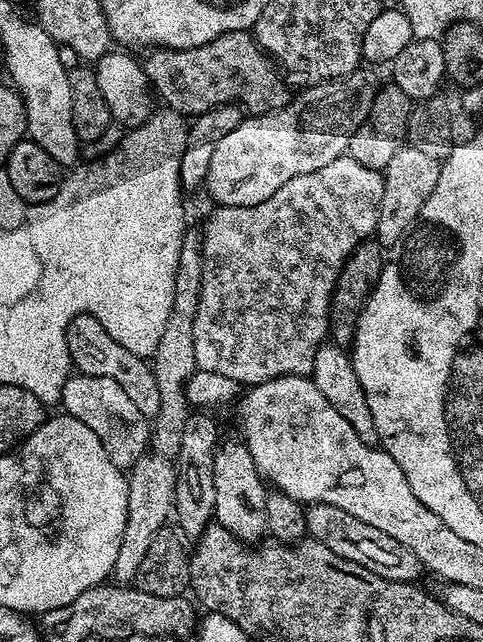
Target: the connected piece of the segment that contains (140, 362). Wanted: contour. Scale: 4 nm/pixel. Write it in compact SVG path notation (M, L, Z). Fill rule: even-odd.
M81 314L72 319L68 326L68 349L72 355L75 371L81 376L105 376L114 378L118 386L130 397L130 402L138 406L144 416L155 418L160 409L158 382L154 378L149 361L138 354L130 354L122 342L114 342L110 334L98 322L98 318Z

